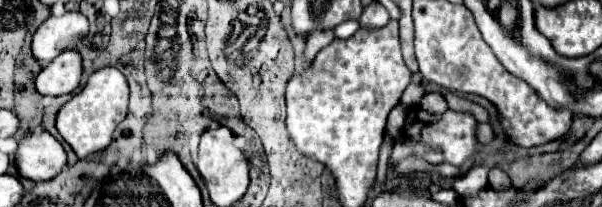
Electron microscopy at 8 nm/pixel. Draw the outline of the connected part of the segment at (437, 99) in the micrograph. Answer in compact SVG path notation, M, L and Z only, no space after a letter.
M430 93L425 95L421 102L421 108L430 112L443 113L448 109L447 101L438 93Z

